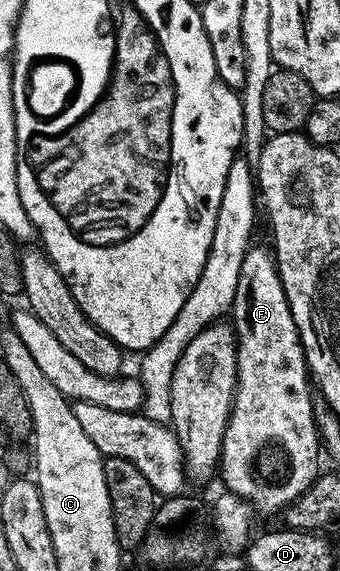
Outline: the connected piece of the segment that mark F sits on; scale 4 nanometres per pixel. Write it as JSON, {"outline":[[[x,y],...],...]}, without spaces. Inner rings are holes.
{"outline":[[[267,245],[249,246],[246,260],[242,260],[238,292],[234,296],[230,318],[236,331],[238,372],[236,398],[232,401],[232,415],[228,418],[222,440],[218,474],[224,477],[226,490],[247,501],[257,515],[279,515],[285,506],[309,490],[318,477],[316,449],[319,451],[322,443],[317,433],[314,401],[308,391],[310,378],[303,344],[291,318],[290,304],[276,266],[276,255]]]}

